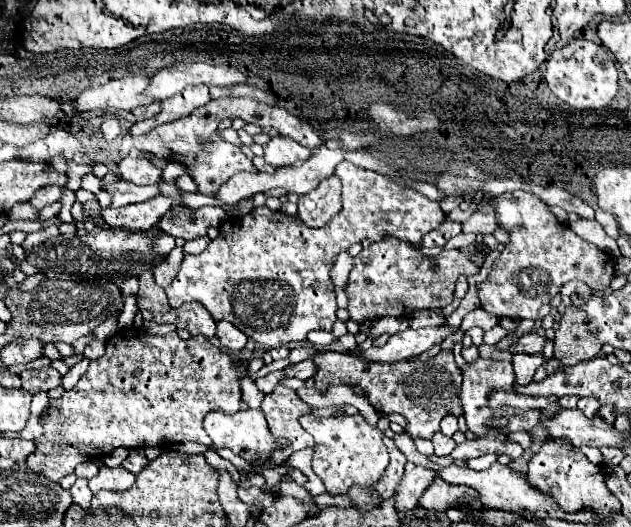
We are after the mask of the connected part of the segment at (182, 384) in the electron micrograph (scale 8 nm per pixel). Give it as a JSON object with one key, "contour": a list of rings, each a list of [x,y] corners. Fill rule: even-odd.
{"contour":[[[143,328],[119,330],[107,340],[105,354],[89,364],[89,370],[81,376],[77,386],[65,392],[61,398],[49,402],[41,416],[43,434],[35,438],[37,450],[27,458],[27,466],[33,472],[45,474],[49,480],[59,482],[63,476],[71,474],[77,464],[97,460],[119,446],[145,448],[189,441],[210,446],[211,438],[203,428],[205,414],[211,410],[231,410],[233,414],[241,408],[241,376],[237,364],[239,360],[235,356],[223,352],[205,336],[183,340],[177,336],[177,332],[167,336],[153,336],[143,332]],[[137,368],[141,368],[141,376],[135,378],[133,372]]]}

